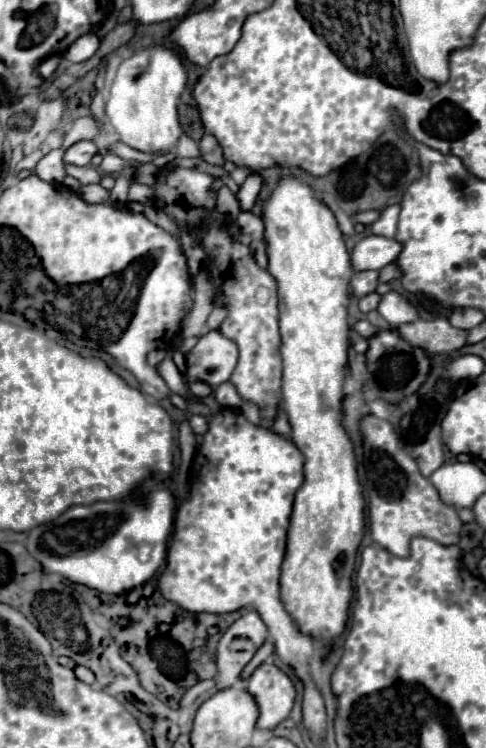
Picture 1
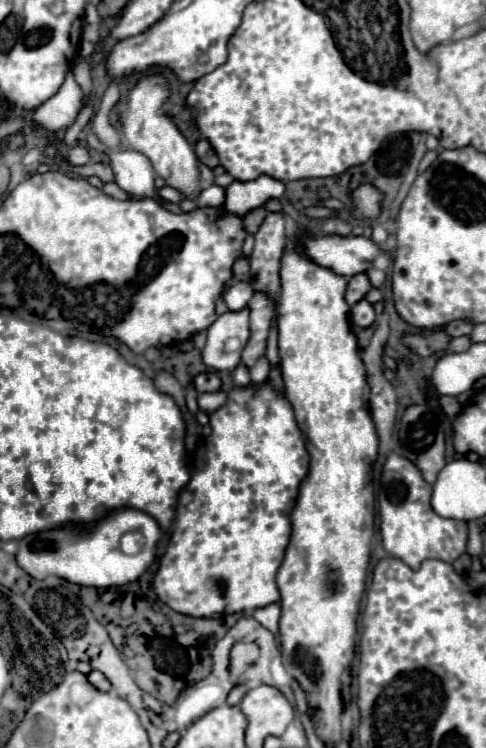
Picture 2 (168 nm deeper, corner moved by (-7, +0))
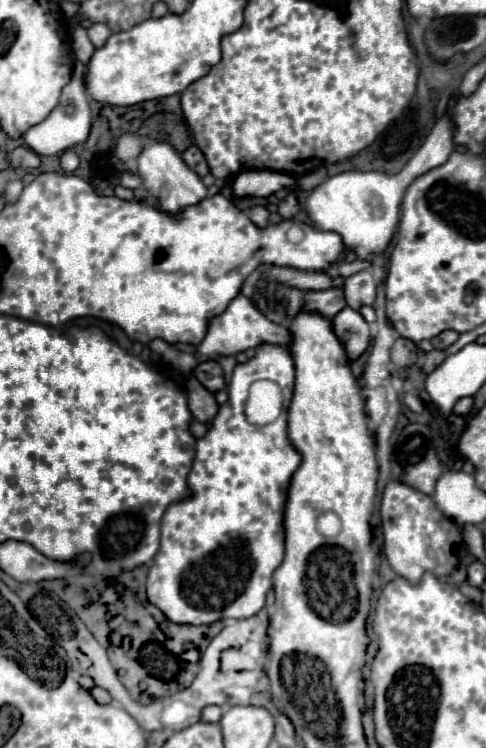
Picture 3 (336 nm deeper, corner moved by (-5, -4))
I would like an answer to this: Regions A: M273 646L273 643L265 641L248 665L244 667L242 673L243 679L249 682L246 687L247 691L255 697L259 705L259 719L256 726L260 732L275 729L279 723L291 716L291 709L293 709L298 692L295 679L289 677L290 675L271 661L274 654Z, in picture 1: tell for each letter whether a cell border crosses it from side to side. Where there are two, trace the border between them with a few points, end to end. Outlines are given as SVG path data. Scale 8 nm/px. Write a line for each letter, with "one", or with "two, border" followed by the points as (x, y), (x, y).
A: two, border (270, 660), (262, 662), (247, 679)

